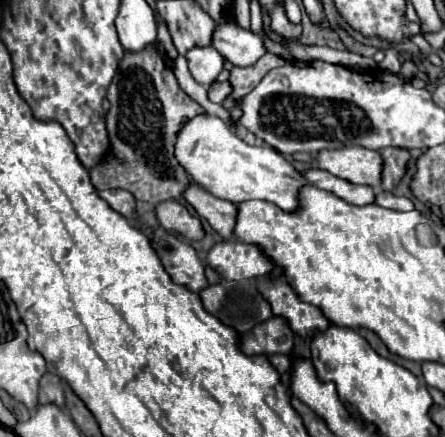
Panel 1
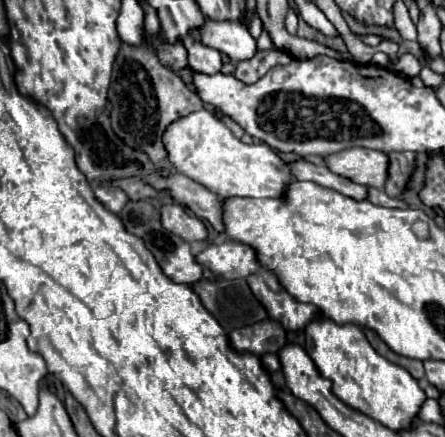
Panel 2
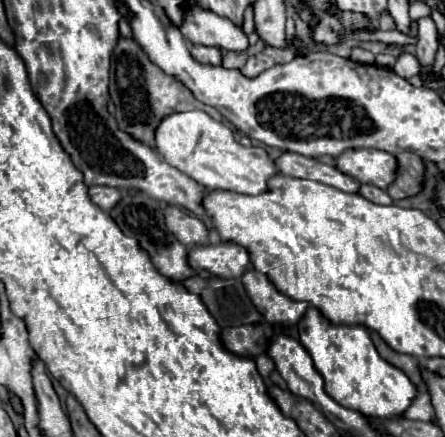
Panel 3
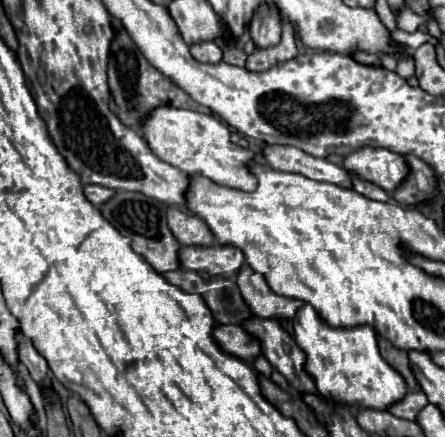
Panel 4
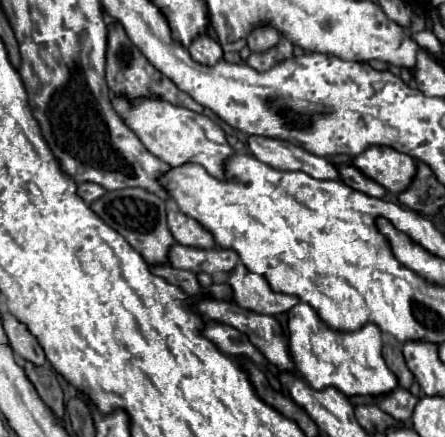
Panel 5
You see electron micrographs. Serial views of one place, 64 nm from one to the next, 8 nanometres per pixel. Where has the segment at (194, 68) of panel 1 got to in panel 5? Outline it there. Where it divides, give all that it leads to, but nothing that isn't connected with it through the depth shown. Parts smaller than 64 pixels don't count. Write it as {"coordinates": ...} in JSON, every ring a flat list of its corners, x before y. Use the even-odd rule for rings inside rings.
{"coordinates":[[208,34,196,36,192,44,188,46,188,52,196,62,206,64,206,66,212,66,222,58,222,46]]}

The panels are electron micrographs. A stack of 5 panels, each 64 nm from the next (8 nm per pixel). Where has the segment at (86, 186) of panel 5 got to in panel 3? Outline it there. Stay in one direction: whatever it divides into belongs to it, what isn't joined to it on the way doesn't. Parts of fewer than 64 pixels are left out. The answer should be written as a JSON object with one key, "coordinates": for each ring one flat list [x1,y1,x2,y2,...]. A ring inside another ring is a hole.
{"coordinates":[[90,186,88,196,96,206,100,206,102,210,108,212,116,206,116,200,120,200,120,190,108,188,108,186]]}

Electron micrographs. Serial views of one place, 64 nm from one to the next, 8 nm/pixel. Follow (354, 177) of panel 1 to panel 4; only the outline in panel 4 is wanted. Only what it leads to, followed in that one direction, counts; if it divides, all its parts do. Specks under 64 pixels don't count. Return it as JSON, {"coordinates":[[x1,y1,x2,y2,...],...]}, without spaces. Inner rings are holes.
{"coordinates":[[360,148,344,158,344,168,362,180,378,184,388,194,392,194,410,172,406,158,388,148]]}

